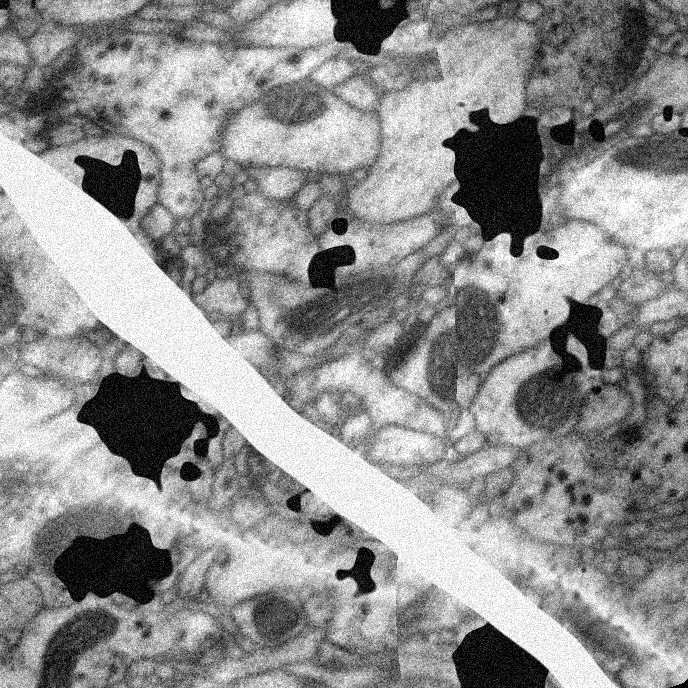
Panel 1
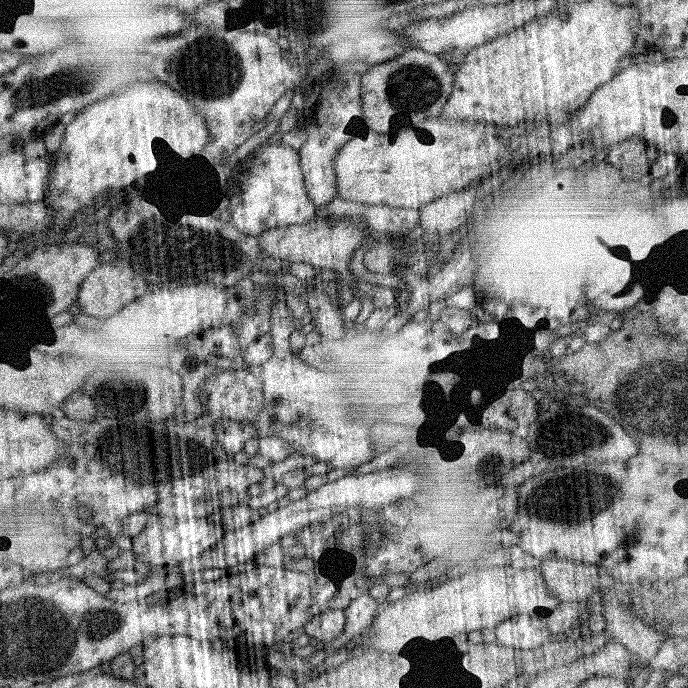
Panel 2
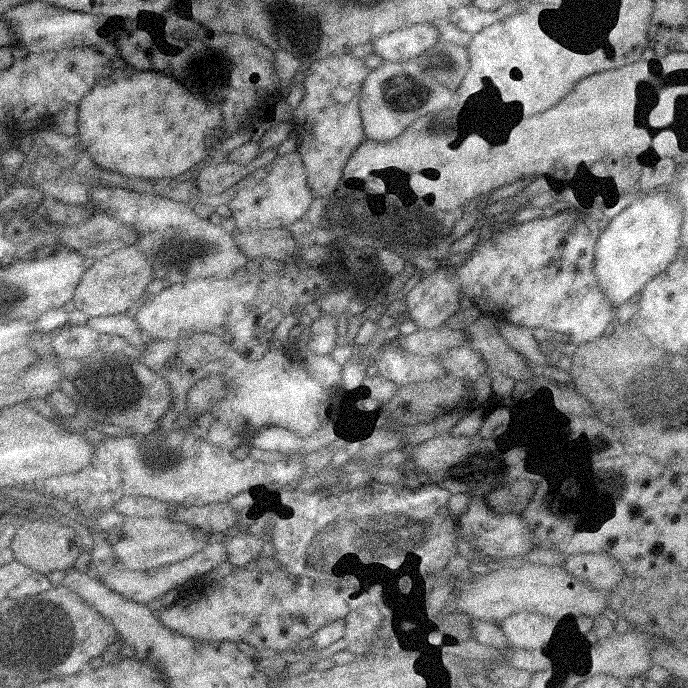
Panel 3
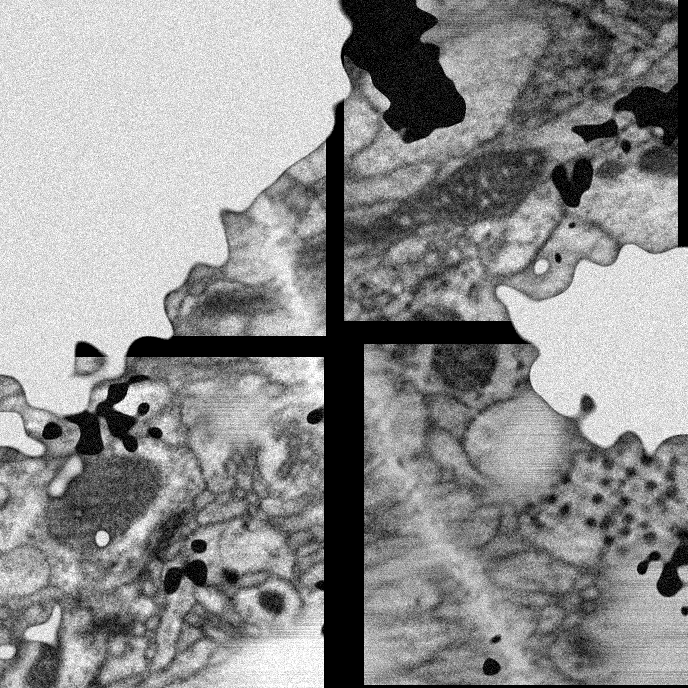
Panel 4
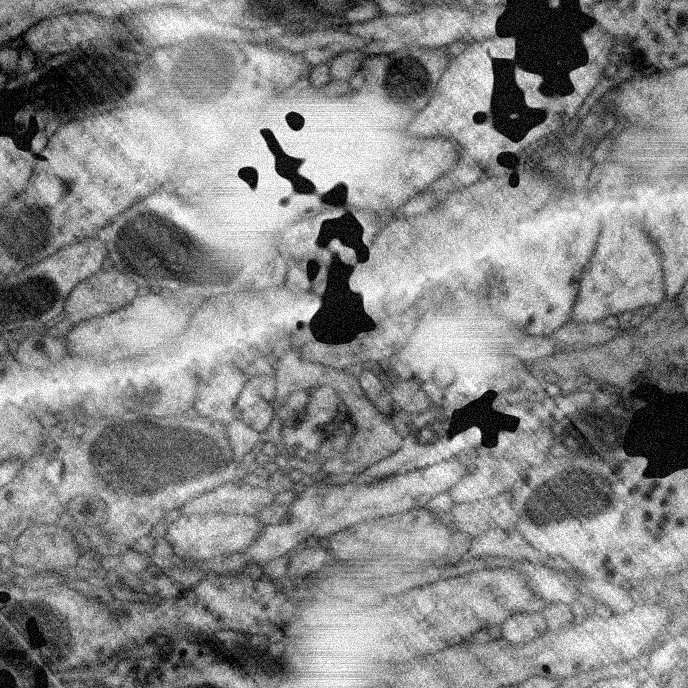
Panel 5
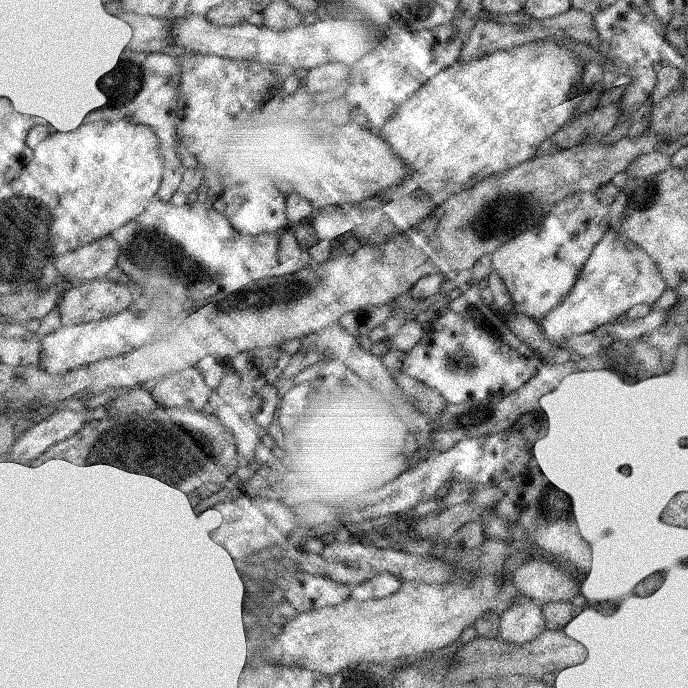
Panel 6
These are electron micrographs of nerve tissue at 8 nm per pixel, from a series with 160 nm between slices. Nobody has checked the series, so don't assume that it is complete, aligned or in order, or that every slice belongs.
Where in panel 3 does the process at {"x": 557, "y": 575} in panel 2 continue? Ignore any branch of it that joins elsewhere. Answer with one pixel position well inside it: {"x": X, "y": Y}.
{"x": 598, "y": 570}

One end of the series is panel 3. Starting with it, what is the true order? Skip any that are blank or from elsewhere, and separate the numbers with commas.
3, 2, 5, 6, 4, 1

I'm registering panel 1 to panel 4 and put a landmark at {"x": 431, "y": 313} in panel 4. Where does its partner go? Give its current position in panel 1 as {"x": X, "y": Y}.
{"x": 461, "y": 296}

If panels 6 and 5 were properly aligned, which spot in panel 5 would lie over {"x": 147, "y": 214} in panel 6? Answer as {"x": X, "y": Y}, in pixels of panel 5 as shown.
{"x": 153, "y": 210}

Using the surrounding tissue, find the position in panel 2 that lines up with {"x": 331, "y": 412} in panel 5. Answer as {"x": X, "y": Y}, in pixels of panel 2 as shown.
{"x": 323, "y": 414}

